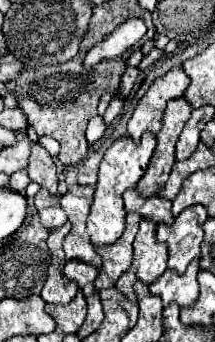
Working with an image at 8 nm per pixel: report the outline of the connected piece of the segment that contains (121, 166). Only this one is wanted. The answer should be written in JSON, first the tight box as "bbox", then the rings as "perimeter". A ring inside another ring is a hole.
{"bbox":[88,133,156,245],"perimeter":[[[144,133],[140,137],[140,143],[134,143],[130,135],[124,135],[112,143],[112,147],[104,153],[102,163],[100,163],[100,173],[98,173],[98,183],[96,183],[96,193],[94,193],[94,203],[88,215],[88,237],[94,245],[108,245],[114,243],[122,233],[126,225],[126,211],[122,203],[122,193],[126,189],[136,187],[140,177],[146,173],[148,161],[156,149],[156,135],[154,133]]]}

